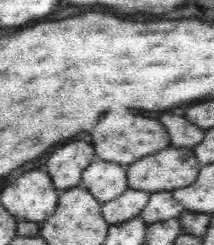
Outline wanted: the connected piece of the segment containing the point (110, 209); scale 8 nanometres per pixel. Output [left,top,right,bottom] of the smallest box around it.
[102,188,151,225]

